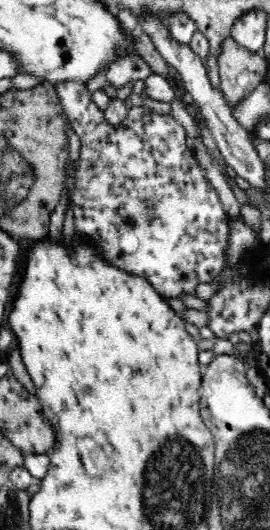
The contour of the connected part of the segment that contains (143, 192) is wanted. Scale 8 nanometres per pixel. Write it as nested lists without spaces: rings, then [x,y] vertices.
[[[58,82],[56,94],[82,144],[72,192],[76,232],[92,234],[112,264],[148,278],[164,298],[194,296],[198,284],[214,282],[228,266],[232,218],[224,212],[218,192],[210,186],[194,150],[186,148],[186,128],[174,116],[156,114],[148,106],[128,106],[126,118],[114,128],[106,120],[106,112],[94,104],[88,84]]]

